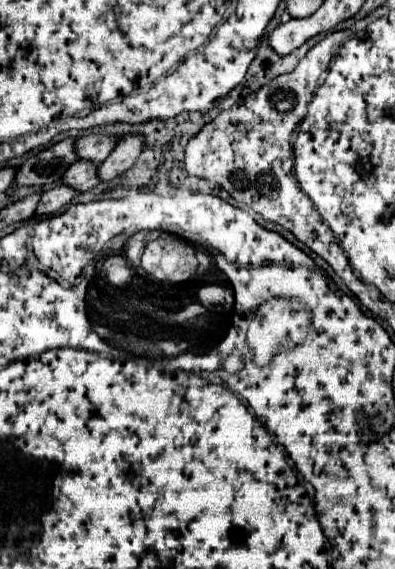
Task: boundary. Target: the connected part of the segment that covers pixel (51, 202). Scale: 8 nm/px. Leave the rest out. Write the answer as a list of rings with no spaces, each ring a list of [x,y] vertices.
[[[59,184],[59,186],[47,190],[47,192],[41,196],[41,202],[39,202],[39,206],[37,206],[37,214],[39,214],[39,216],[43,216],[43,214],[55,214],[55,212],[59,212],[63,206],[67,206],[75,196],[77,196],[77,190],[73,190],[71,186]]]

